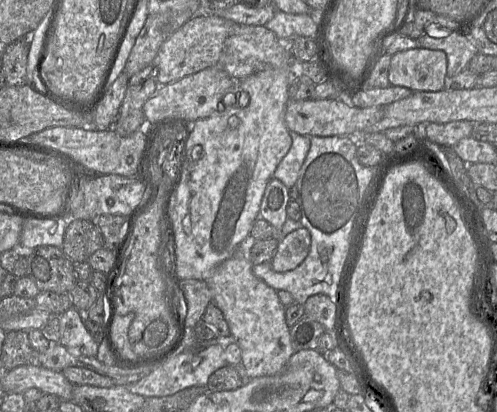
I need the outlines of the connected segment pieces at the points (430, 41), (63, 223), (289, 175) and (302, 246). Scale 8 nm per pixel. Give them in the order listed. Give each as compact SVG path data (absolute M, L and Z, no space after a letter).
M455 30L444 37L432 37L425 33L417 40L420 48L445 52L448 77L453 77L467 69L471 58L478 53L469 36L459 34Z
M24 219L20 236L20 251L39 246L62 248L68 220Z
M290 131L291 147L276 167L273 178L280 180L286 187L295 185L301 166L309 151L310 138Z
M306 228L293 230L279 240L276 252L270 261L272 269L276 272L293 270L306 258L310 245L311 235Z

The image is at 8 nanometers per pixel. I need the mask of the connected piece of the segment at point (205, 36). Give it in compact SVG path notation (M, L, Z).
M194 15L160 46L153 60L159 85L166 85L206 68L218 66L226 38L240 25L242 24L217 15Z

